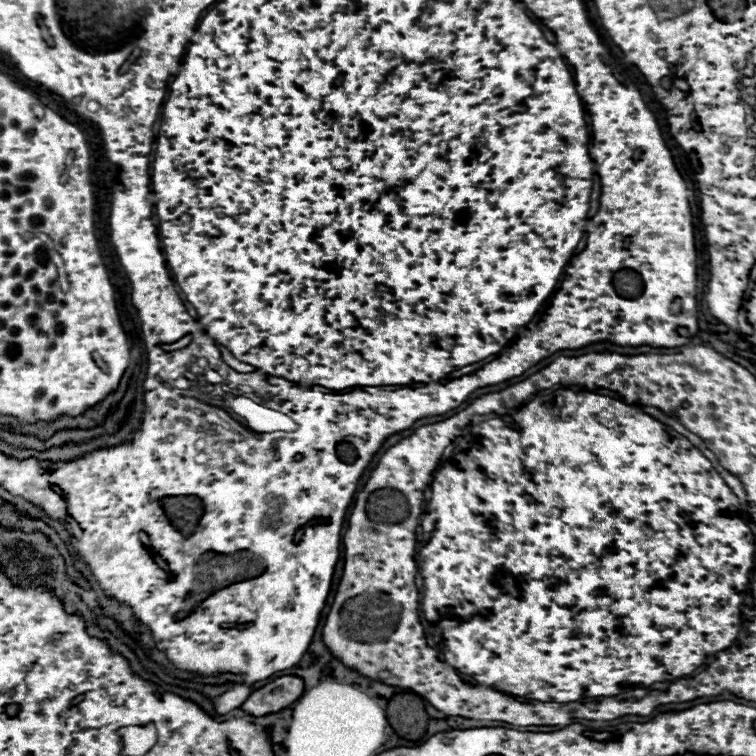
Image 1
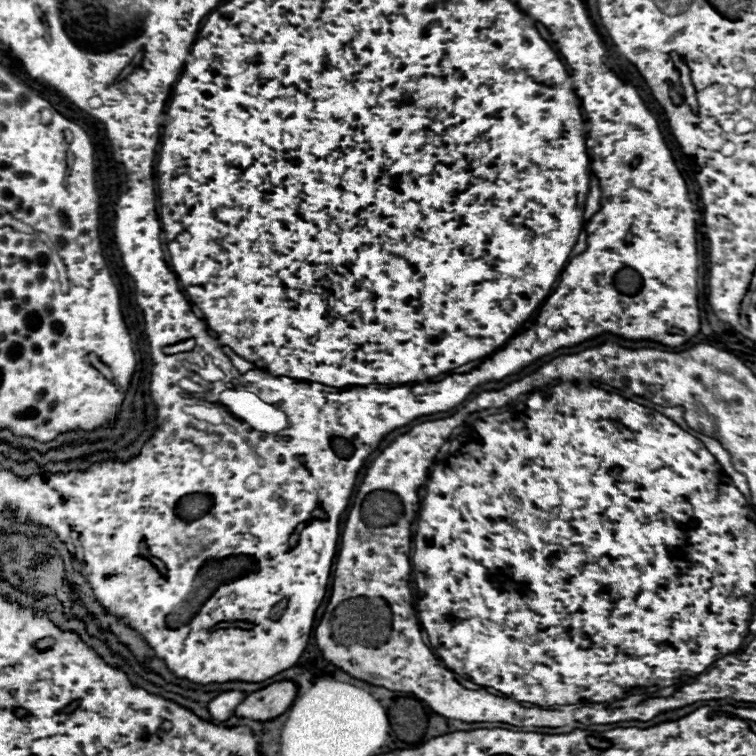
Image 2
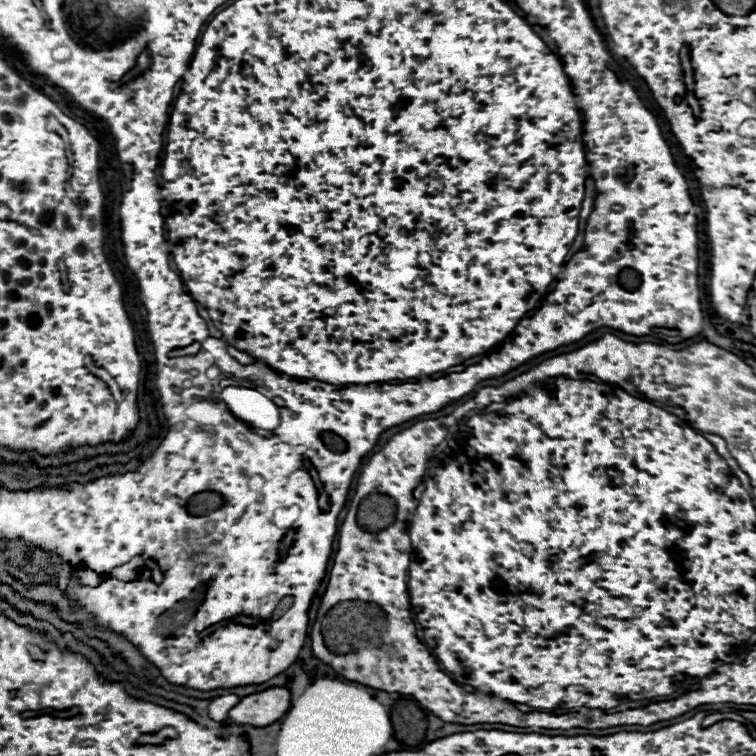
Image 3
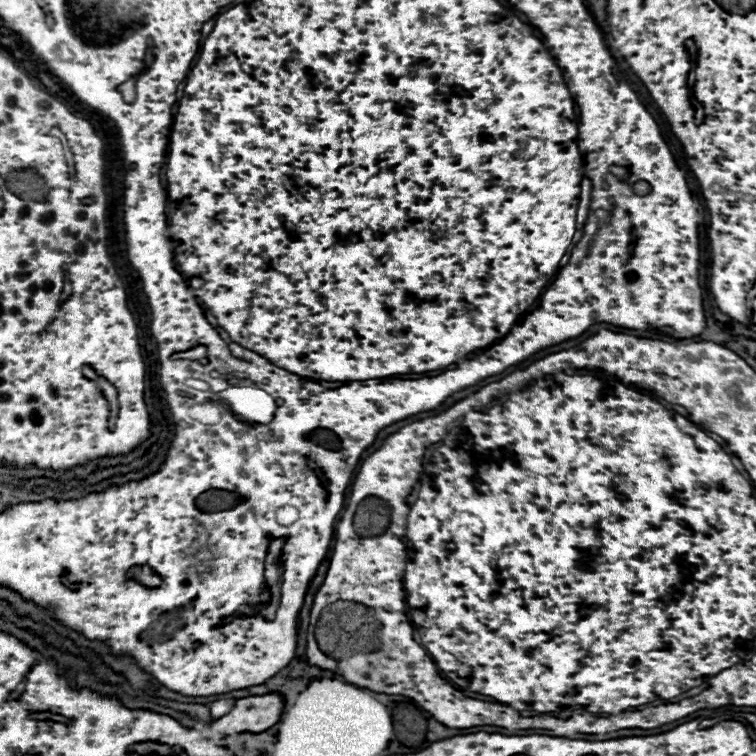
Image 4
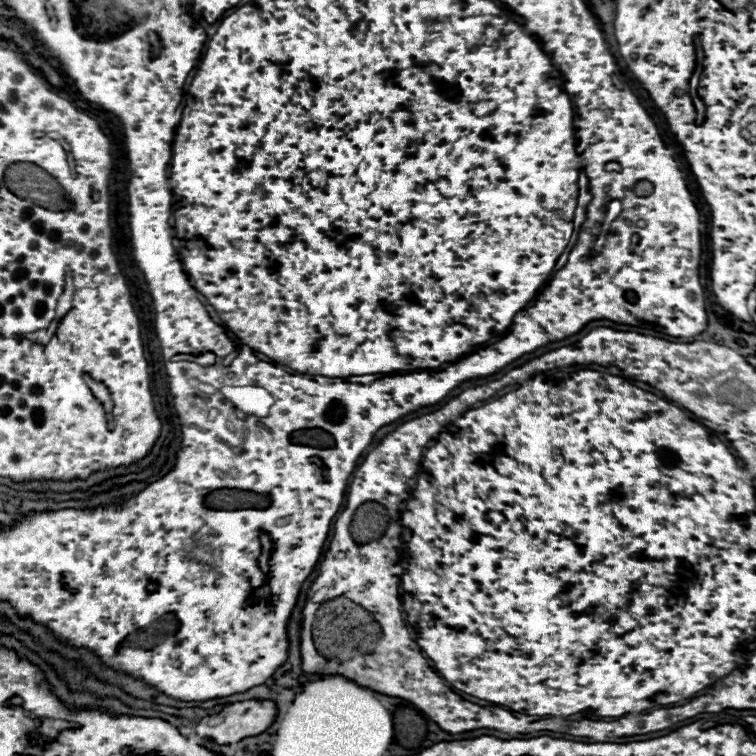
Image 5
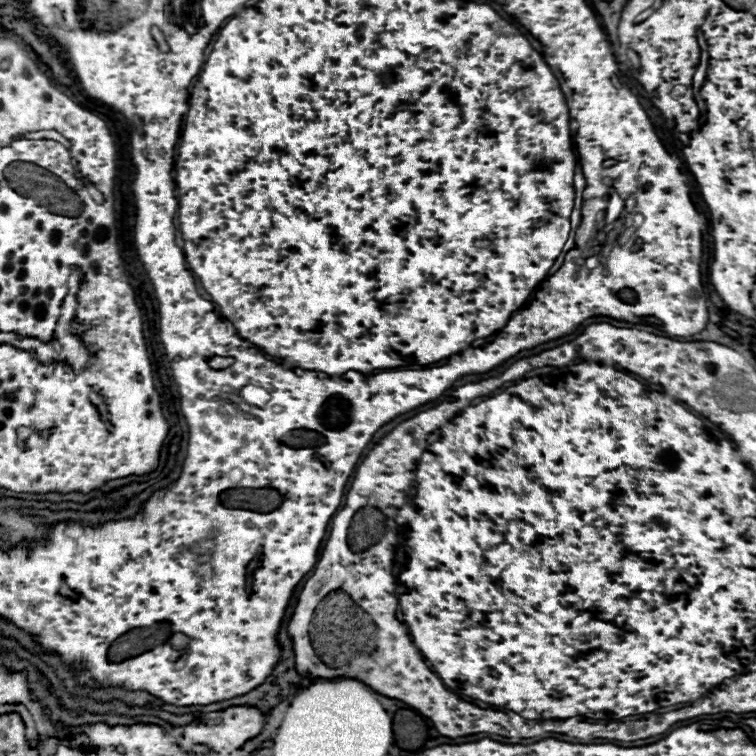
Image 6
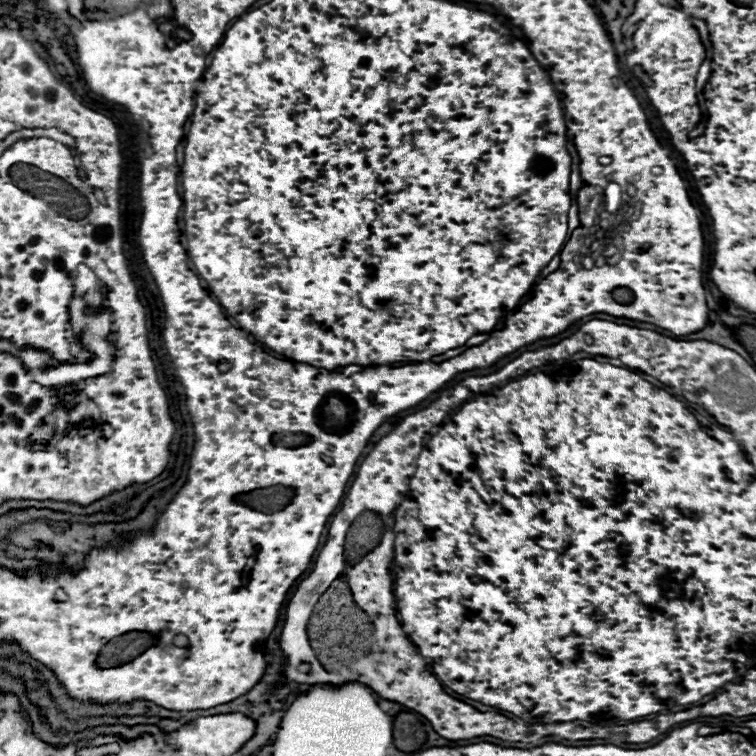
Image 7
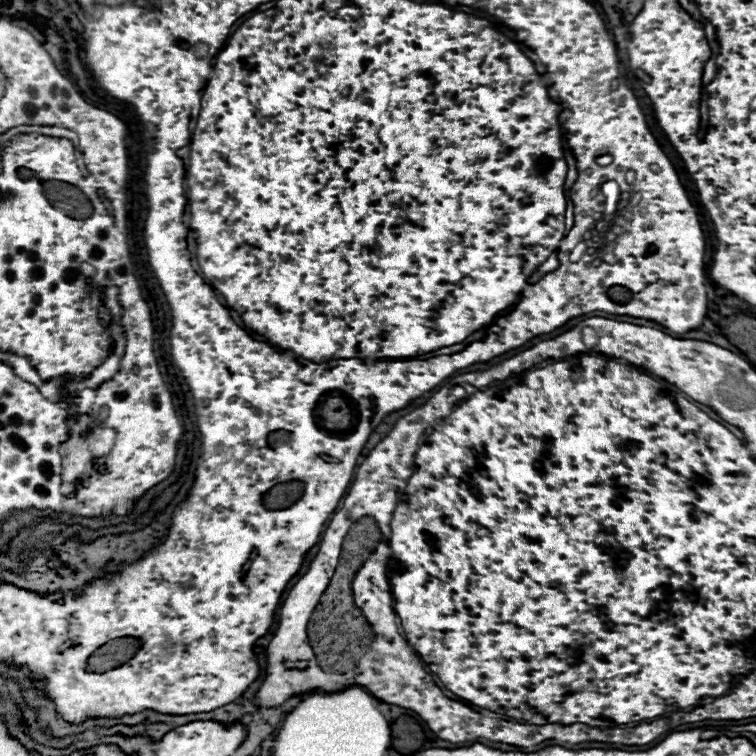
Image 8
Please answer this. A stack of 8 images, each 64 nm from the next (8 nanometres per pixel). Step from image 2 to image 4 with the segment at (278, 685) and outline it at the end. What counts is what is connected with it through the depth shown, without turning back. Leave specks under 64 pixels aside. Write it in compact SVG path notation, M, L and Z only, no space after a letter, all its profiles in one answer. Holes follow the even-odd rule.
M278 692L248 696L236 700L236 706L222 716L220 720L212 720L210 728L218 736L238 734L238 732L264 732L274 726L284 712L284 698Z

